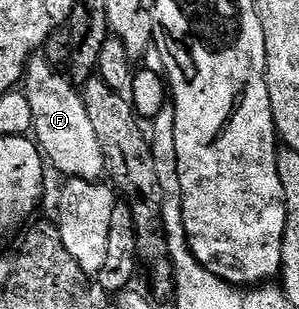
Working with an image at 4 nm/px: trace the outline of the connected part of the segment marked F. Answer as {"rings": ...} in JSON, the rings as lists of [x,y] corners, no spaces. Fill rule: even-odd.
{"rings":[[[42,57],[32,58],[27,64],[26,83],[29,109],[33,109],[33,138],[46,162],[50,166],[52,163],[63,177],[98,180],[104,174],[101,145],[97,145],[97,133],[93,133],[89,113],[85,113],[83,96],[76,84]]]}

